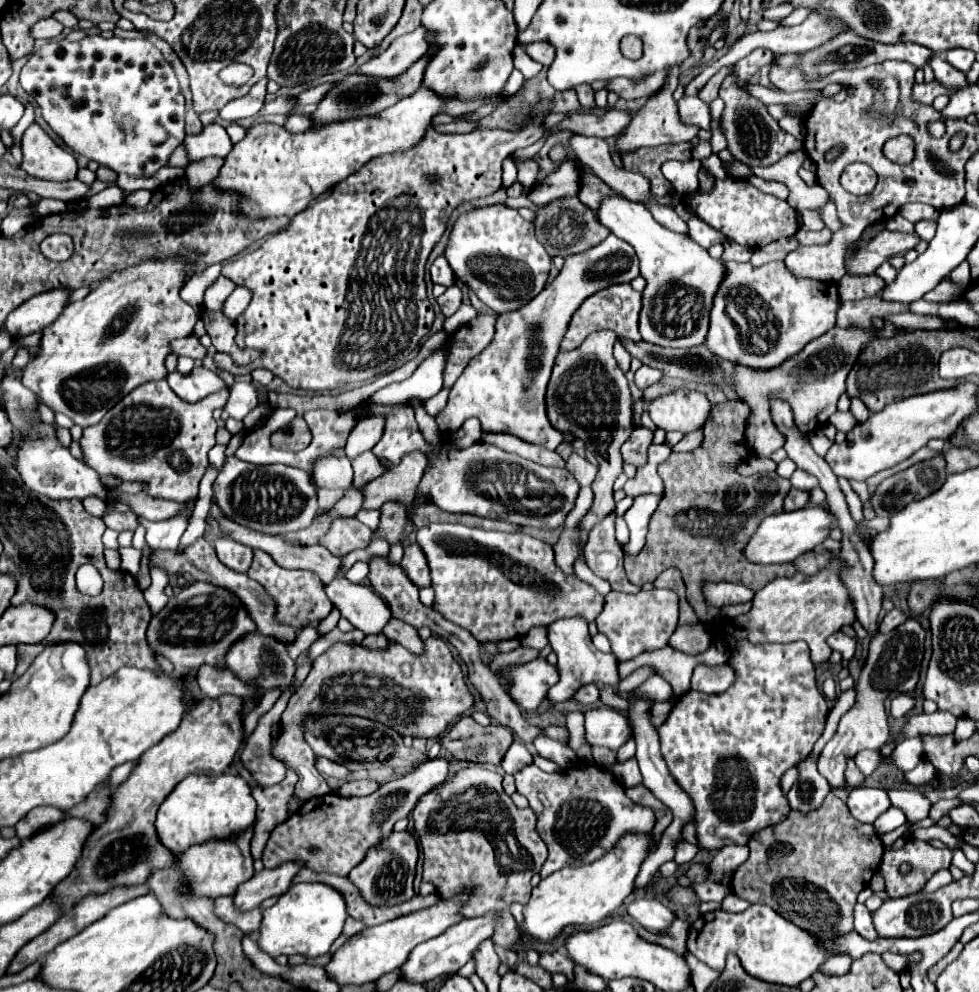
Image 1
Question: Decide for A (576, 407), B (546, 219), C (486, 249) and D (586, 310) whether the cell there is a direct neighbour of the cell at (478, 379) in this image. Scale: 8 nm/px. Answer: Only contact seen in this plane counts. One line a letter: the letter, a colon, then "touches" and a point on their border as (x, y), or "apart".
A: touches (545, 396)
B: touches (588, 248)
C: touches (524, 304)
D: touches (581, 303)

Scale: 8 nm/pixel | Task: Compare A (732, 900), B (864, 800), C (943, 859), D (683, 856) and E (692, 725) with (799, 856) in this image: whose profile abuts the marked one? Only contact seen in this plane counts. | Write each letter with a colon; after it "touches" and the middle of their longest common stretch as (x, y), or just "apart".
A: touches (741, 897)
B: touches (855, 817)
C: touches (880, 860)
D: apart
E: touches (767, 827)

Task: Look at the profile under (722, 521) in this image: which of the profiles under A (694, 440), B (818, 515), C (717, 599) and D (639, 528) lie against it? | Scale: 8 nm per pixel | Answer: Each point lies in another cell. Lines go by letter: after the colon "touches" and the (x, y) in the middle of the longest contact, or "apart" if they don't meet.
A: touches (694, 448)
B: touches (747, 541)
C: touches (721, 581)
D: touches (646, 530)

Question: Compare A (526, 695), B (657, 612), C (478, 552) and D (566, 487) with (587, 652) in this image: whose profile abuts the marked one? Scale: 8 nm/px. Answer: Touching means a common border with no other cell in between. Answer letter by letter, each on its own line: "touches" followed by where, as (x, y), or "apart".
A: touches (555, 683)
B: touches (615, 656)
C: touches (569, 618)
D: apart

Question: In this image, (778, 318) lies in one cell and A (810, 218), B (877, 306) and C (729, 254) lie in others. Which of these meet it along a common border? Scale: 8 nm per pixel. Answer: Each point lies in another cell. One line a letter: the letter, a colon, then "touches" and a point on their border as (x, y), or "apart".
A: apart
B: touches (836, 312)
C: touches (736, 261)

